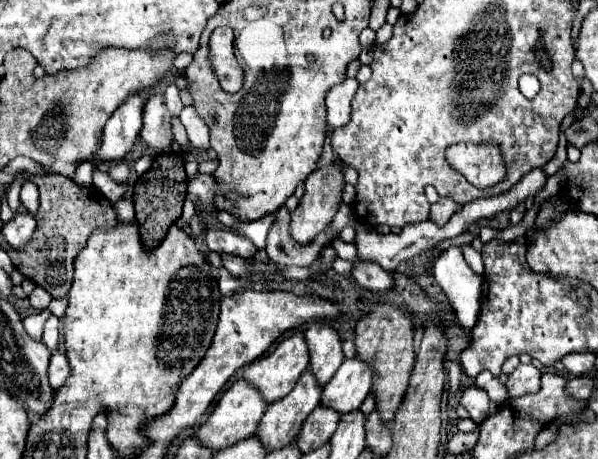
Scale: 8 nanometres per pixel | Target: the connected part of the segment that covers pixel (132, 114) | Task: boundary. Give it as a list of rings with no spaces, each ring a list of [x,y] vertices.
[[[141,93],[129,95],[127,101],[111,115],[103,129],[103,143],[99,147],[101,161],[121,161],[135,145],[141,131],[145,97]]]

